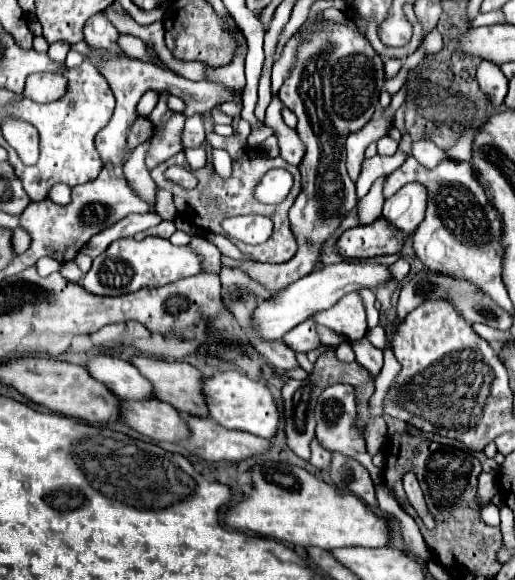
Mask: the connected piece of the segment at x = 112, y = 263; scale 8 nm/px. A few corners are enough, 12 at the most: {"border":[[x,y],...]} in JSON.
{"border":[[119,239],[83,287],[123,295],[201,273],[189,245]]}

